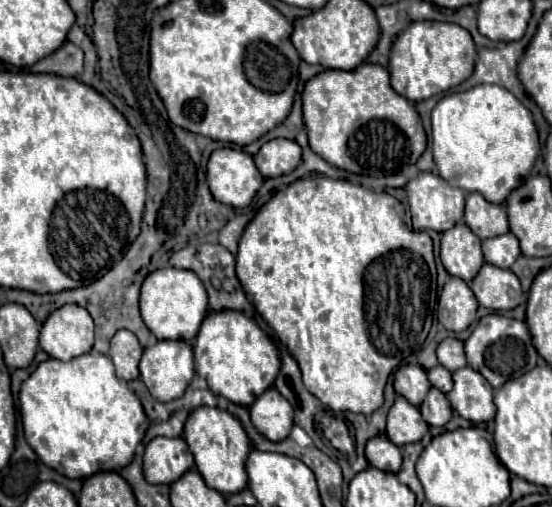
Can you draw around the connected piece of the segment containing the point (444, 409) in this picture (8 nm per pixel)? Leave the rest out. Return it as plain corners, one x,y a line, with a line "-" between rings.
430,388
420,412
430,426
444,426
452,418
452,408
438,388

